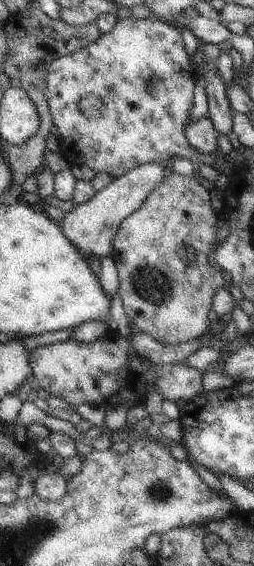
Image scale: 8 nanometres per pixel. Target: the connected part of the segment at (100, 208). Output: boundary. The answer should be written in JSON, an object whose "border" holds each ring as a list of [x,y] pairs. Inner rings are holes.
{"border":[[[147,162],[125,172],[123,176],[113,179],[106,188],[96,192],[87,203],[76,206],[74,210],[65,214],[59,222],[61,231],[69,242],[73,242],[73,246],[77,246],[83,258],[90,261],[93,256],[97,256],[98,259],[109,256],[113,253],[112,243],[121,222],[132,216],[132,213],[143,205],[147,196],[150,196],[167,176],[169,172],[163,168],[163,162]]]}

